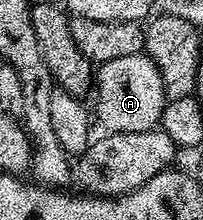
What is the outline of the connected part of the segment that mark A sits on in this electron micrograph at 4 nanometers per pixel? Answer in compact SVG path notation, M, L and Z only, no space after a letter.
M141 52L134 56L121 56L118 60L106 60L99 63L94 70L94 95L96 94L96 110L94 106L94 118L97 123L101 122L105 127L105 131L113 134L121 134L122 132L146 132L147 130L154 130L160 126L160 118L163 115L163 108L166 103L164 96L164 85L162 84L162 76L158 72L158 68L154 64L154 60L148 57L147 53Z

